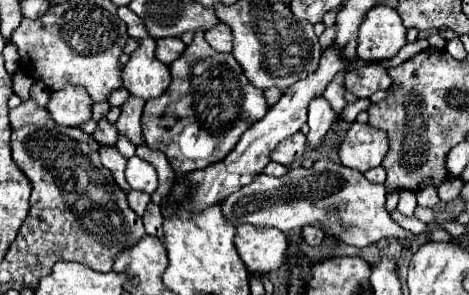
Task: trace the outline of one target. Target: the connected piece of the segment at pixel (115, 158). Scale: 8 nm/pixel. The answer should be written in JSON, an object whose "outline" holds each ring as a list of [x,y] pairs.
{"outline":[[[100,147],[100,149],[98,149],[98,153],[100,153],[100,159],[102,159],[102,165],[104,165],[106,169],[110,169],[110,171],[112,171],[112,175],[114,175],[116,183],[118,183],[118,185],[128,193],[128,191],[130,191],[130,185],[128,185],[128,183],[126,183],[126,179],[124,179],[126,157],[124,157],[124,155],[120,155],[116,147]]]}

